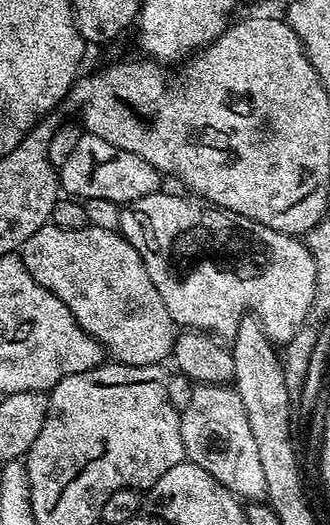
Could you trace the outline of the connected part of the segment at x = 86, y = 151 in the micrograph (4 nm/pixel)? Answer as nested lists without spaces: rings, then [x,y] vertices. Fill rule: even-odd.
[[[86,133],[78,137],[71,156],[67,156],[67,160],[59,167],[59,174],[66,195],[77,200],[101,197],[118,204],[128,204],[158,193],[163,181],[162,175],[151,164],[147,164],[147,160],[131,152],[123,152],[123,148],[115,148],[115,144],[99,140],[99,136]]]

